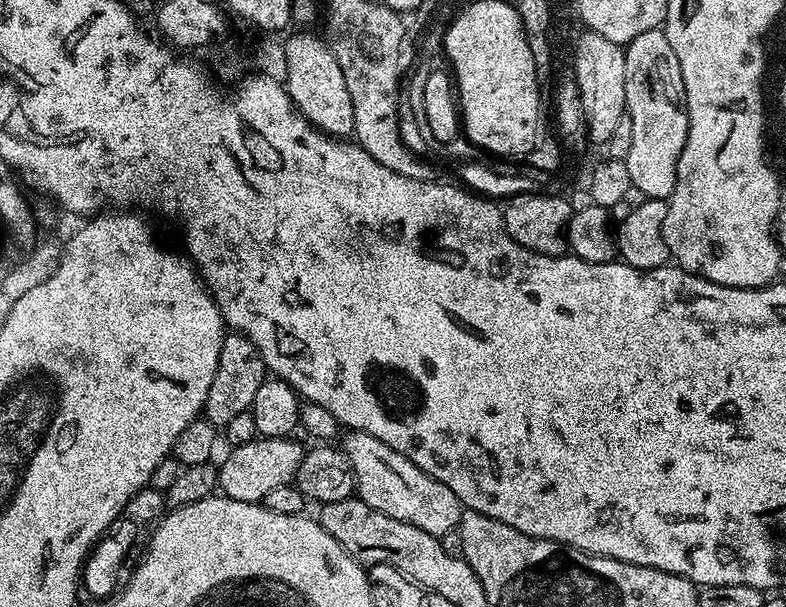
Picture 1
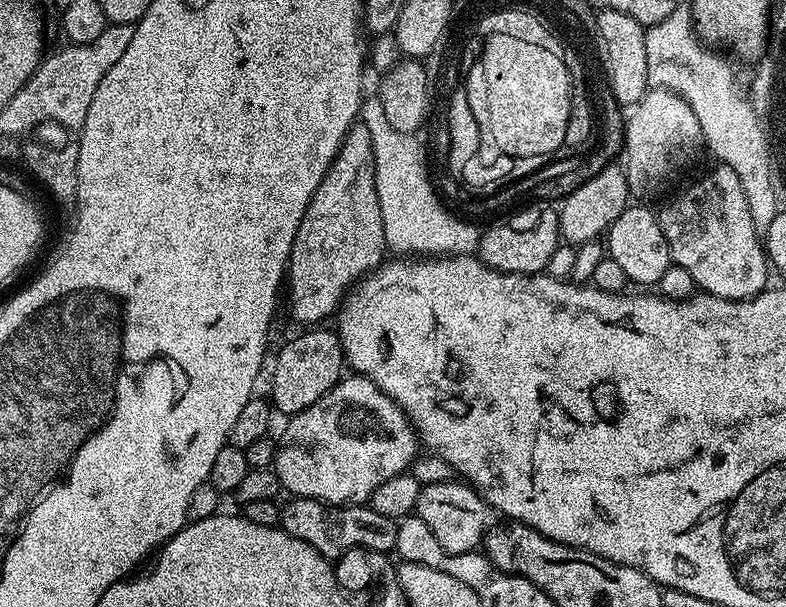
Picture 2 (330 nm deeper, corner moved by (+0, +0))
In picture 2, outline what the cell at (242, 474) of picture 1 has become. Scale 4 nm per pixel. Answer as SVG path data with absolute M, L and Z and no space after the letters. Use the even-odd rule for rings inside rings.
M359 374L345 375L325 396L318 398L318 402L314 402L314 406L302 410L296 416L291 417L287 423L288 425L284 428L284 437L279 437L278 440L276 463L274 465L276 477L280 479L280 487L285 493L288 492L292 496L305 496L311 500L321 500L324 504L363 505L365 502L371 501L374 490L378 490L378 486L382 486L382 482L386 482L398 474L407 472L413 467L411 465L412 459L416 456L416 448L418 449L416 430L408 420L408 417L405 416L403 410L385 392L378 390L378 386L374 386L374 382L370 382L365 376Z

